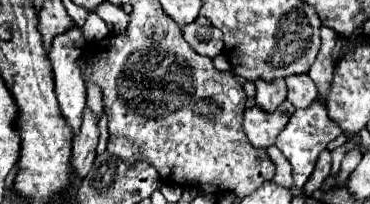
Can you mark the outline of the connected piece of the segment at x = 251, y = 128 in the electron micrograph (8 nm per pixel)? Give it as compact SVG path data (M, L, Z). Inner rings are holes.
M288 100L282 102L278 110L280 112L264 112L262 108L254 106L244 112L244 132L256 148L272 146L276 136L294 114L294 106Z

